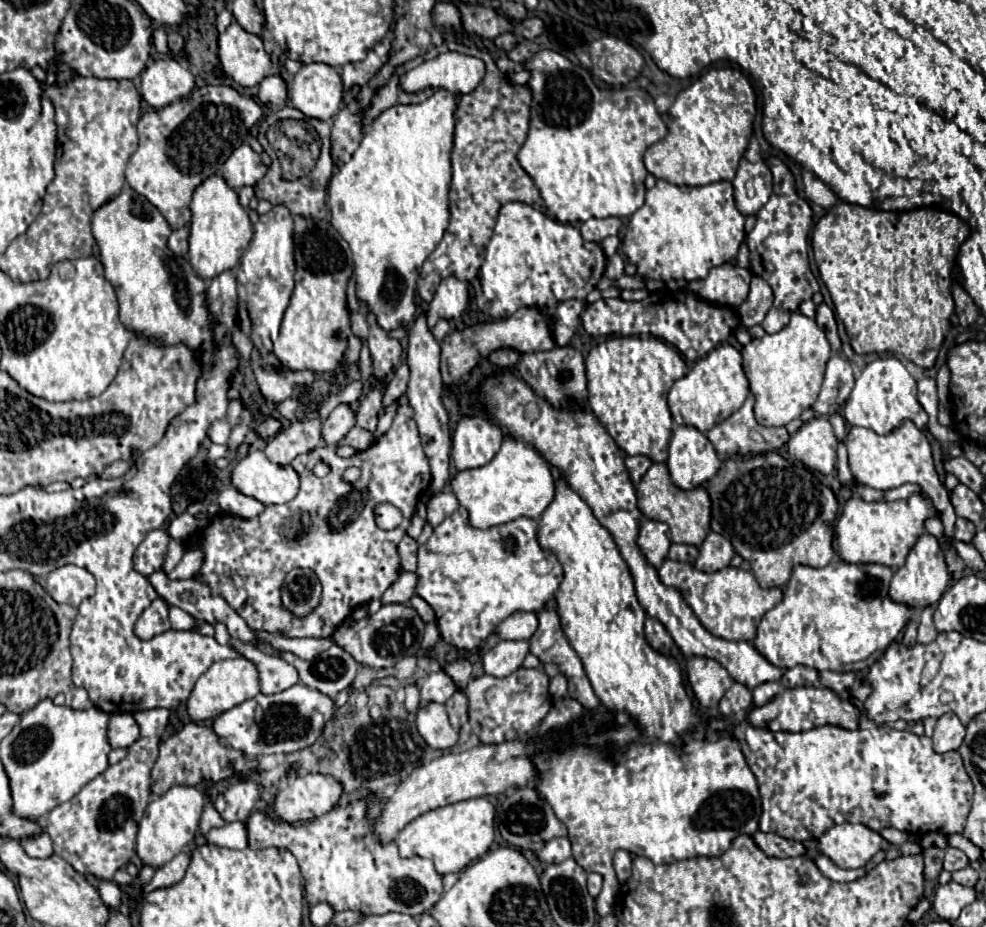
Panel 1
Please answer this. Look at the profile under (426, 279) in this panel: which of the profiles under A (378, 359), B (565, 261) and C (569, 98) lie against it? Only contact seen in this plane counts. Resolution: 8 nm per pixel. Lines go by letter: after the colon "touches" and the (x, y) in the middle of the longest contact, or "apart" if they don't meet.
A: apart
B: touches (495, 224)
C: touches (523, 144)

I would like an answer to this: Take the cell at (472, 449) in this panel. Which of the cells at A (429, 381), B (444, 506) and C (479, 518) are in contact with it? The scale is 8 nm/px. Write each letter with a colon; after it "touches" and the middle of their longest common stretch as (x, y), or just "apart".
A: touches (450, 447)
B: apart
C: touches (485, 463)

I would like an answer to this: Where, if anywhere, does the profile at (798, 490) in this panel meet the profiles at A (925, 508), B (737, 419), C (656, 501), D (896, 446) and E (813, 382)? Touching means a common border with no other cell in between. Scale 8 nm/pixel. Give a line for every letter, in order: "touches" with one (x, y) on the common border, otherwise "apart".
A: touches (833, 533)
B: touches (750, 455)
C: touches (710, 505)
D: apart
E: apart

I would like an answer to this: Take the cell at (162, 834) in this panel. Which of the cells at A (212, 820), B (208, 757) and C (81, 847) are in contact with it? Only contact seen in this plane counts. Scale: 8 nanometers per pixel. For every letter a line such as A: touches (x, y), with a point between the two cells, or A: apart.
A: touches (200, 814)
B: touches (173, 786)
C: touches (139, 823)

